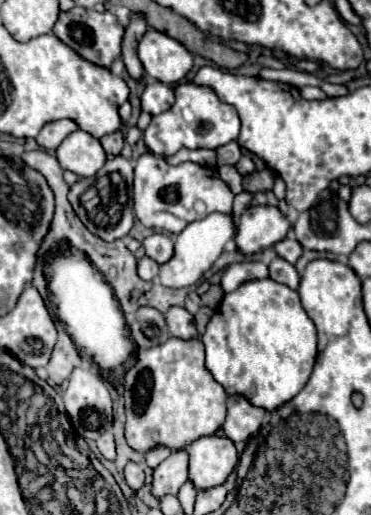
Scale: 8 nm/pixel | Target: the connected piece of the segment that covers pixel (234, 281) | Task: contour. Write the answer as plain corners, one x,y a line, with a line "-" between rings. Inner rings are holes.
245,261
245,263
235,263
235,265
229,265
225,271
223,271
223,277
221,277
221,287
225,293
231,293
235,291
239,285
247,283
247,281
253,281
253,279
265,279
269,277
269,269
265,263
261,261

